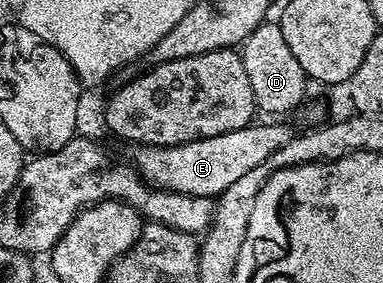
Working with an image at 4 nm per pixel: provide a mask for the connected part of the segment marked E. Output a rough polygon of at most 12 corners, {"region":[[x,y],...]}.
{"region":[[255,122],[183,144],[140,144],[146,184],[217,198],[293,134]]}

